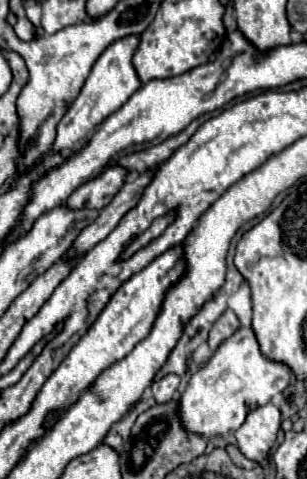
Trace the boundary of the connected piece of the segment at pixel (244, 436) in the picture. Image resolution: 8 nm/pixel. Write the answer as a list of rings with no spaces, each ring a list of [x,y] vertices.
[[[265,404],[247,414],[245,424],[235,432],[237,446],[245,458],[263,462],[281,428],[281,412],[275,404]]]

